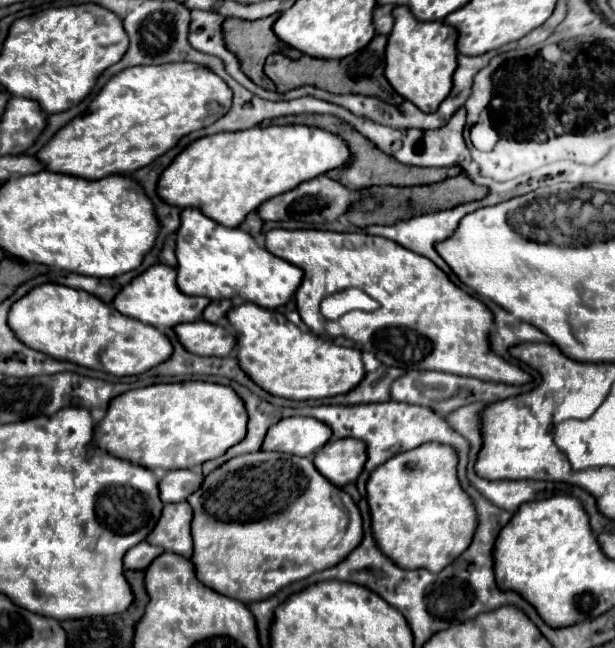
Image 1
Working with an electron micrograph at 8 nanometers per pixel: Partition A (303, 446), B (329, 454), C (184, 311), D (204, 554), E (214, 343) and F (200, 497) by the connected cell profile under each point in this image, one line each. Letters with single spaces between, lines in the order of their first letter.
A
B
C
D F
E

